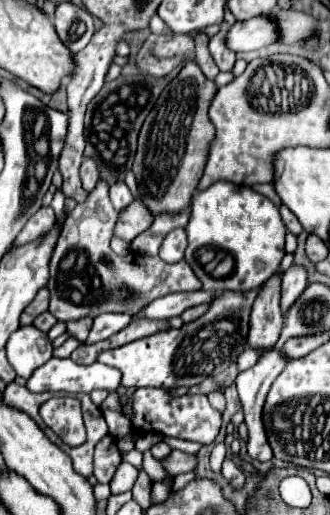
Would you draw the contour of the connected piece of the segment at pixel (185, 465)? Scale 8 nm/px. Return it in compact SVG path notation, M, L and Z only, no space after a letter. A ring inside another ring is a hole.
M172 449L170 455L166 455L164 459L160 459L160 463L162 463L162 467L166 469L166 473L172 475L172 477L176 477L176 475L180 475L180 473L188 473L188 471L192 471L194 465L196 465L194 455L182 453L182 451L178 451L178 449Z

